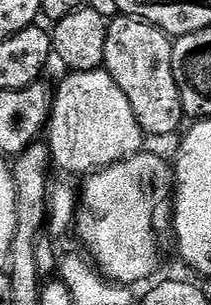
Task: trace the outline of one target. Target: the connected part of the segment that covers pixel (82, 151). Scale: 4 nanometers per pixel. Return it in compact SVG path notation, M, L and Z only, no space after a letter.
M72 71L64 76L63 84L54 88L55 103L51 107L51 121L45 135L56 168L72 171L78 177L86 177L92 171L100 171L102 167L119 163L122 159L128 159L130 155L140 154L144 150L145 136L139 128L137 117L133 117L133 105L129 105L129 97L121 93L117 81L113 81L107 71Z

